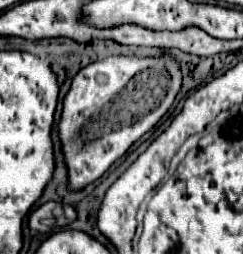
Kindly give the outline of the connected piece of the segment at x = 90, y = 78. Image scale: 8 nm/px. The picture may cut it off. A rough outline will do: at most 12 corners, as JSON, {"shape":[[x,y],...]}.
{"shape":[[111,56],[63,98],[69,190],[171,108],[175,58]]}

